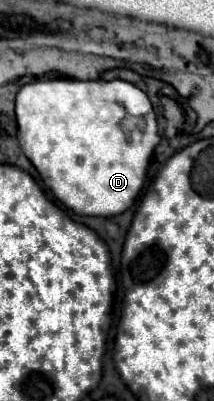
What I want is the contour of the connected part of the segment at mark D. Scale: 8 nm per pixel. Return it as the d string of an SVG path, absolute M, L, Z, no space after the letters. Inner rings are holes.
M38 79L20 89L16 97L16 121L24 155L32 161L54 197L78 215L114 217L124 213L144 187L150 155L160 143L152 103L144 91L122 79Z

